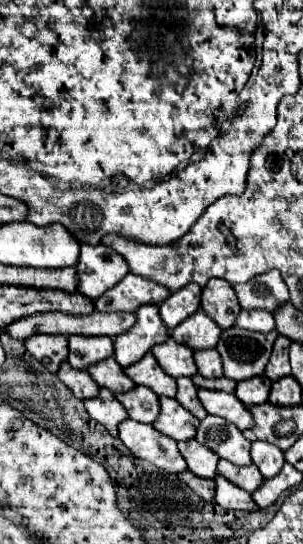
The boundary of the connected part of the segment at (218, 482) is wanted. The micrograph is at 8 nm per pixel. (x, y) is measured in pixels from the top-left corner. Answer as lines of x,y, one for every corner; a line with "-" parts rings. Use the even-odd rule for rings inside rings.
221,474
215,476
215,502
227,510
257,510
257,504
253,504
251,494
241,490

